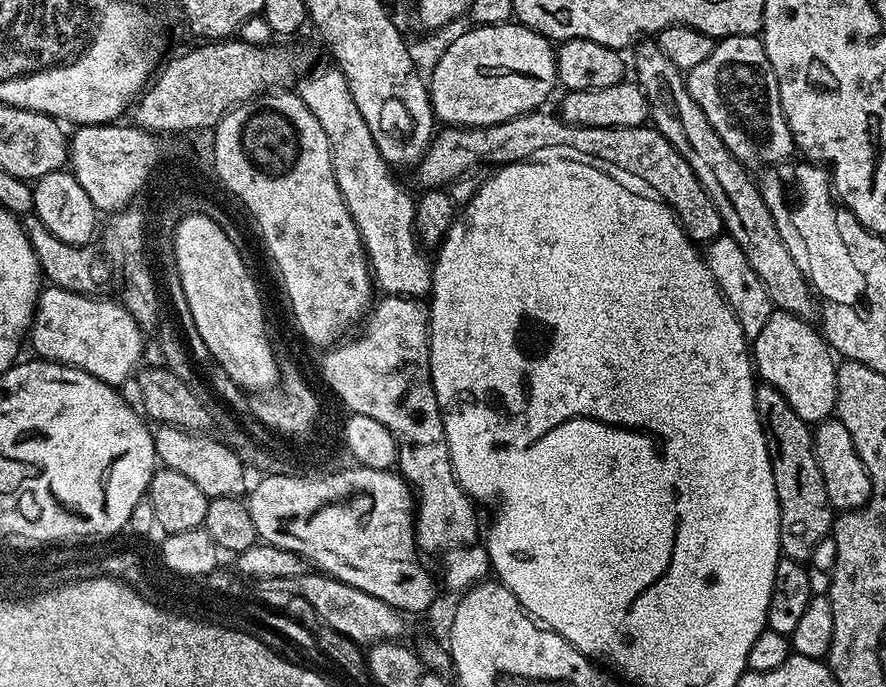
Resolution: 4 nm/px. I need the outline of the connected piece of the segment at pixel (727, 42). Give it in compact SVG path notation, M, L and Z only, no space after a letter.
M759 35L723 37L713 47L706 62L698 62L698 66L687 69L686 79L694 102L702 106L702 114L706 114L710 126L714 126L722 138L726 150L730 150L730 154L734 154L734 158L738 158L738 162L742 162L745 168L757 170L756 168L763 169L765 166L780 166L794 152L792 135L782 114L782 102L778 98L774 66L770 66L770 58L766 58L764 41Z

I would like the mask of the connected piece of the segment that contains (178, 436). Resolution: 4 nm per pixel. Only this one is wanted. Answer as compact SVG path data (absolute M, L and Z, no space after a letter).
M162 424L155 429L154 439L156 441L156 459L163 467L170 470L178 470L178 474L183 474L185 478L190 478L190 482L194 482L194 486L198 486L198 490L202 490L202 494L206 494L209 498L218 496L243 497L246 492L246 484L244 488L244 473L246 467L238 458L238 454L232 451L225 444L223 439L215 440L212 434L201 434L199 432L189 432L186 428L175 428L173 424Z

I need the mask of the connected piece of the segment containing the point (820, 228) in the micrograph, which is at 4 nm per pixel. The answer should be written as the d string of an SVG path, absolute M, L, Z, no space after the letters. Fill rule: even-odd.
M815 162L803 163L791 165L794 202L791 199L787 200L784 208L788 214L794 214L794 230L796 230L796 234L800 234L800 238L806 244L808 262L812 264L812 276L818 284L818 290L822 290L822 294L828 294L830 298L834 298L838 290L842 292L842 288L848 288L856 296L856 292L860 290L858 272L856 272L856 268L852 268L852 260L848 260L848 252L844 252L844 244L840 244L840 240L836 240L836 228L832 228L834 189L829 169ZM844 280L850 284L844 286L842 284Z

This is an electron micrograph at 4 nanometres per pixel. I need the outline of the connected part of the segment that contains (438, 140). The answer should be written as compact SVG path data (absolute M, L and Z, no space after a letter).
M544 111L523 112L506 122L485 128L441 127L414 168L421 189L443 189L459 176L471 173L475 164L503 166L544 158L549 154L563 154L568 158L587 160L617 178L633 176L641 180L651 195L664 201L675 212L684 231L694 242L711 242L724 232L724 219L718 214L718 206L710 202L706 190L698 178L694 178L694 170L690 170L686 158L682 158L682 154L678 154L678 150L666 142L656 127L587 128L568 124L559 115L551 116Z

